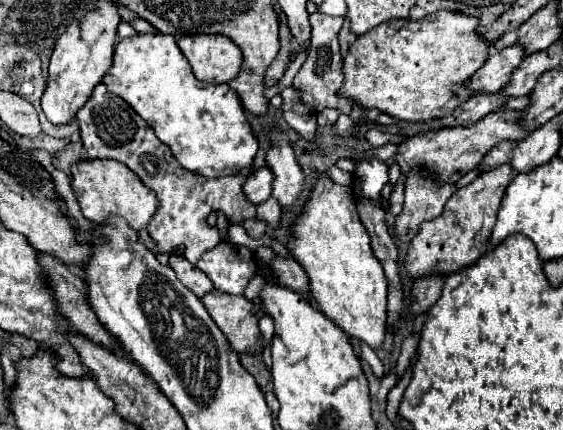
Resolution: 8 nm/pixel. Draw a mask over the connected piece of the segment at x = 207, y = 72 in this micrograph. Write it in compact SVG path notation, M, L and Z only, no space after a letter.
M221 34L183 36L179 40L183 56L189 60L195 78L209 84L231 82L243 62L243 52L233 40Z

